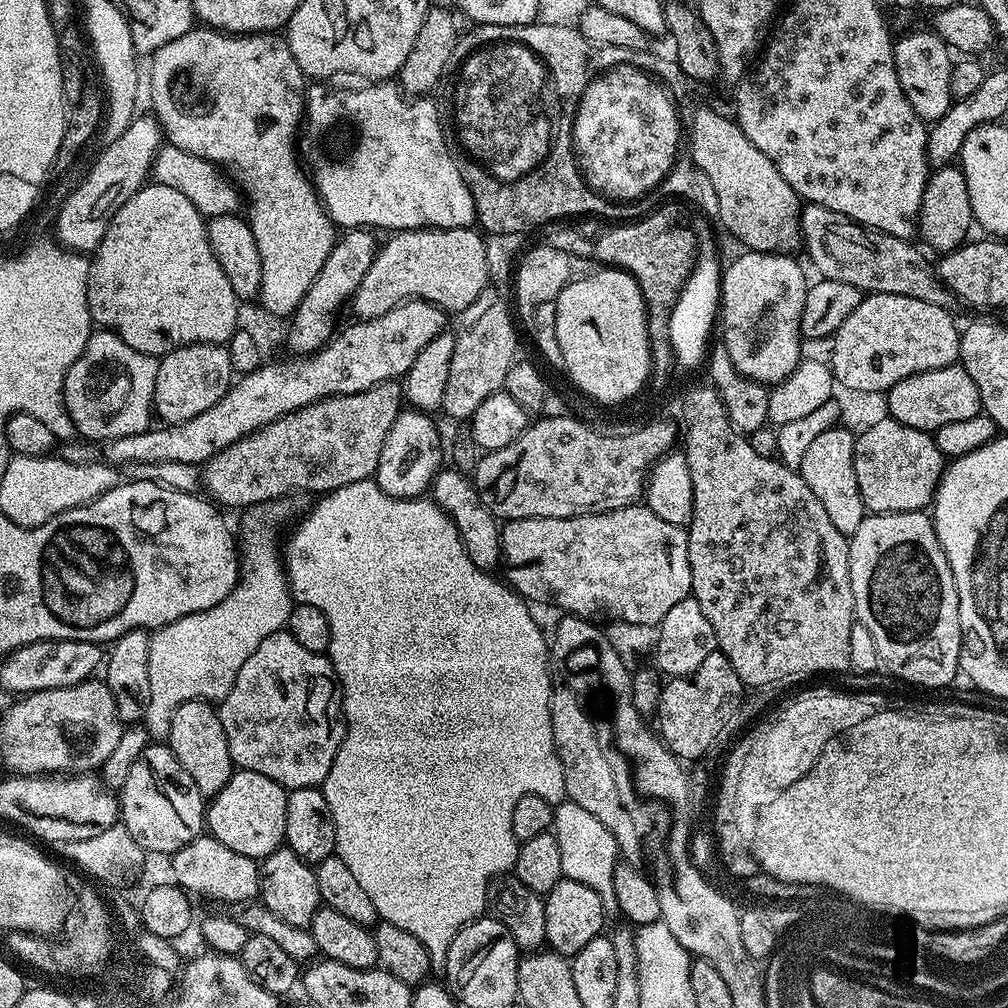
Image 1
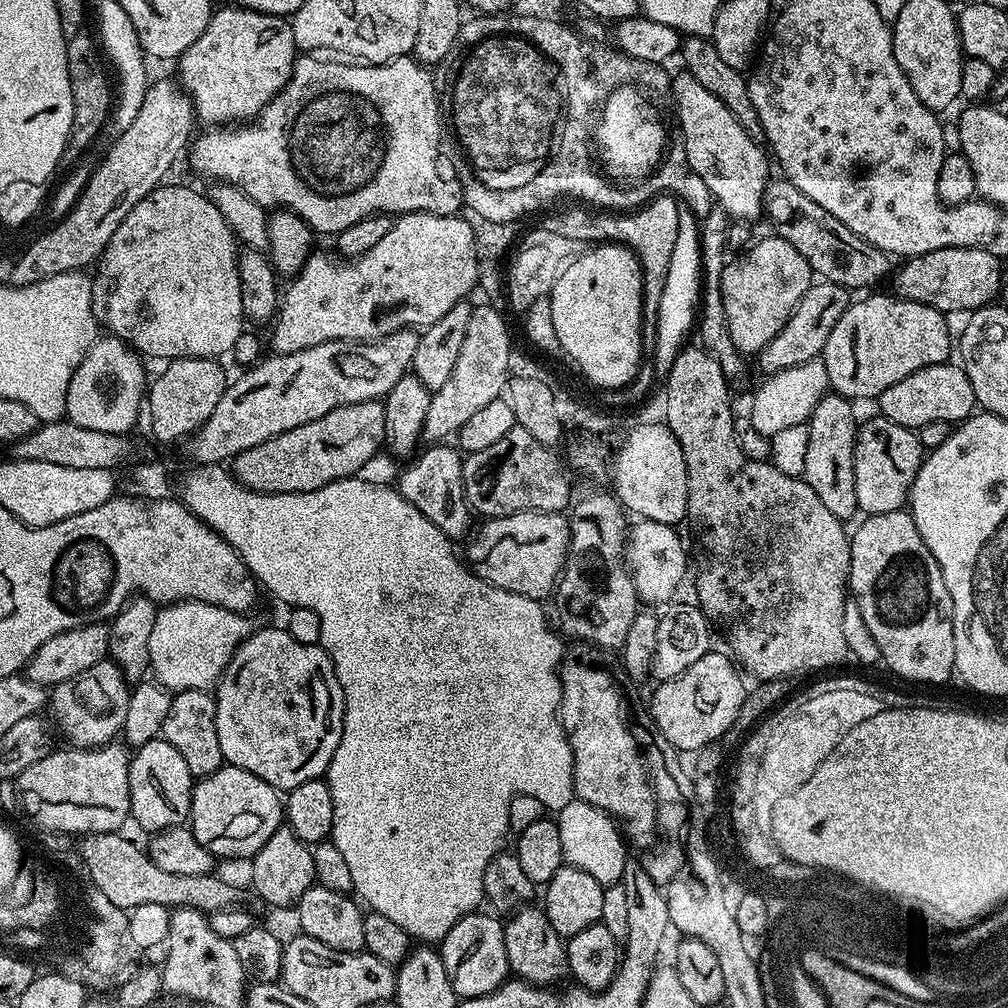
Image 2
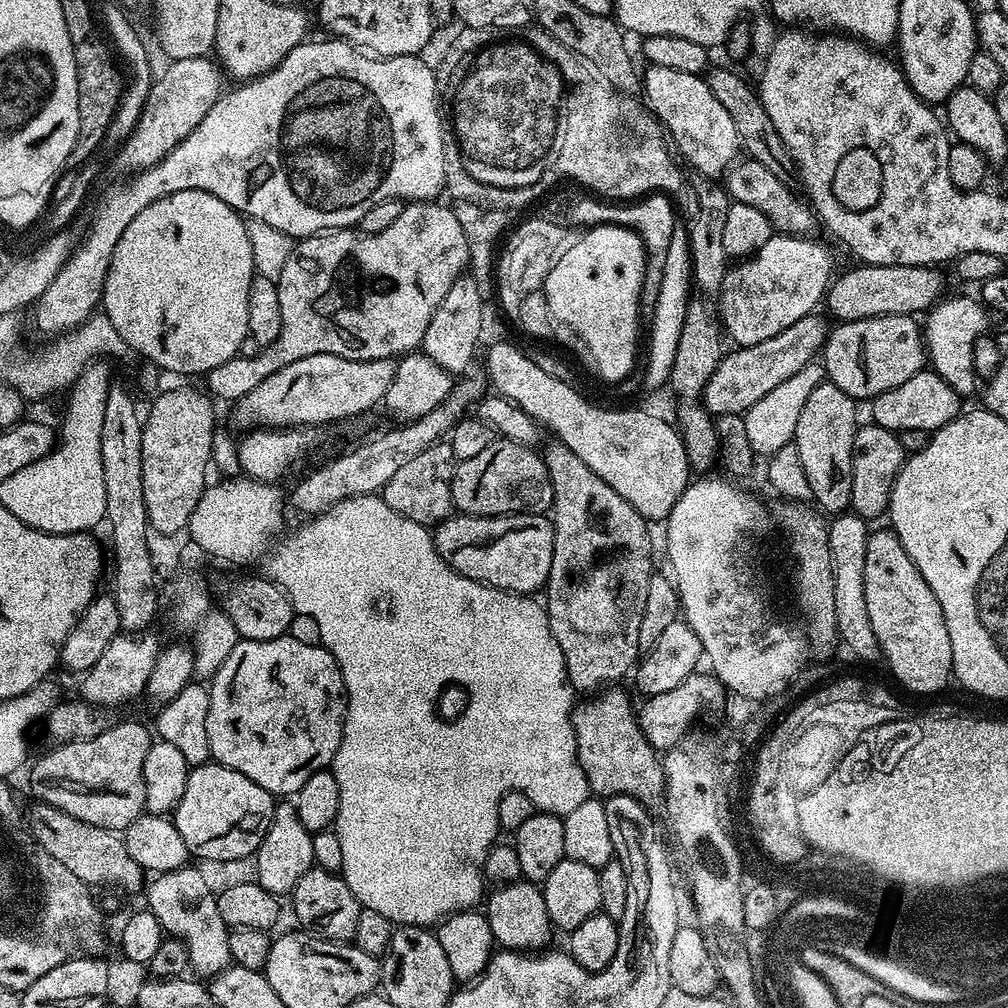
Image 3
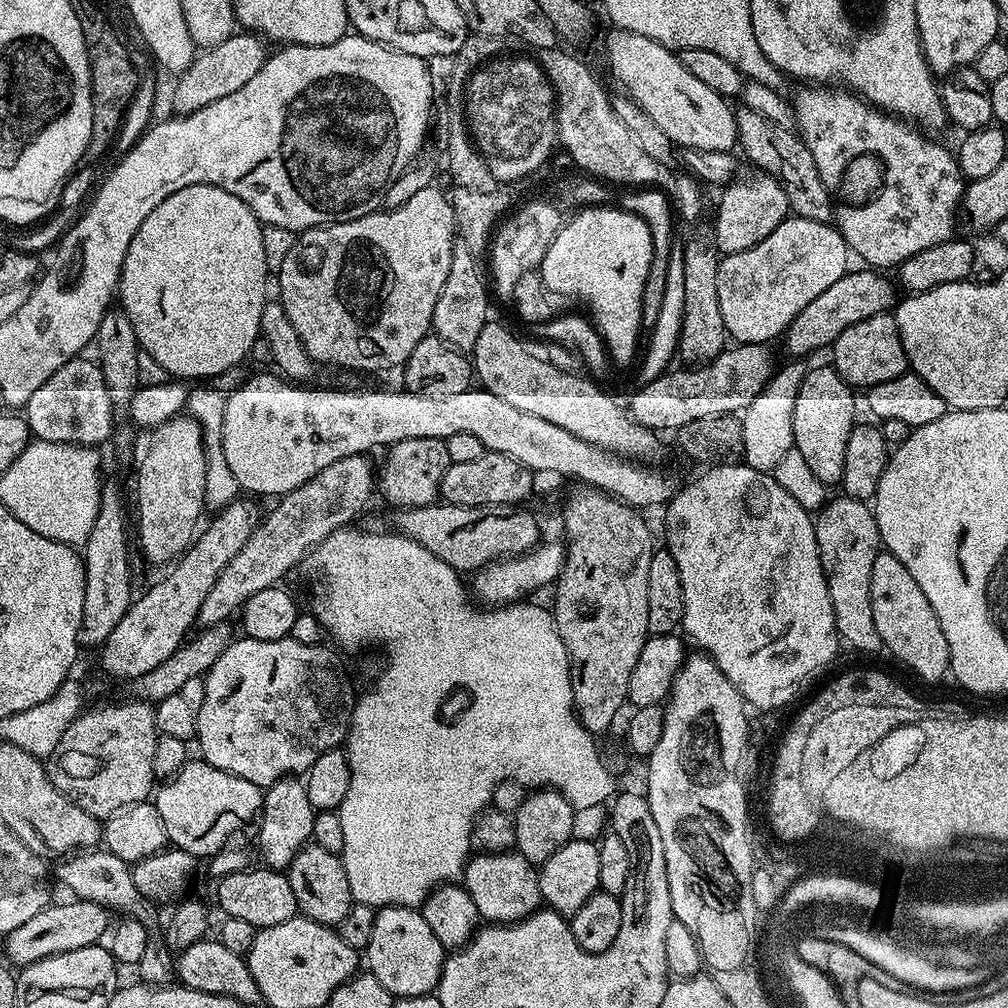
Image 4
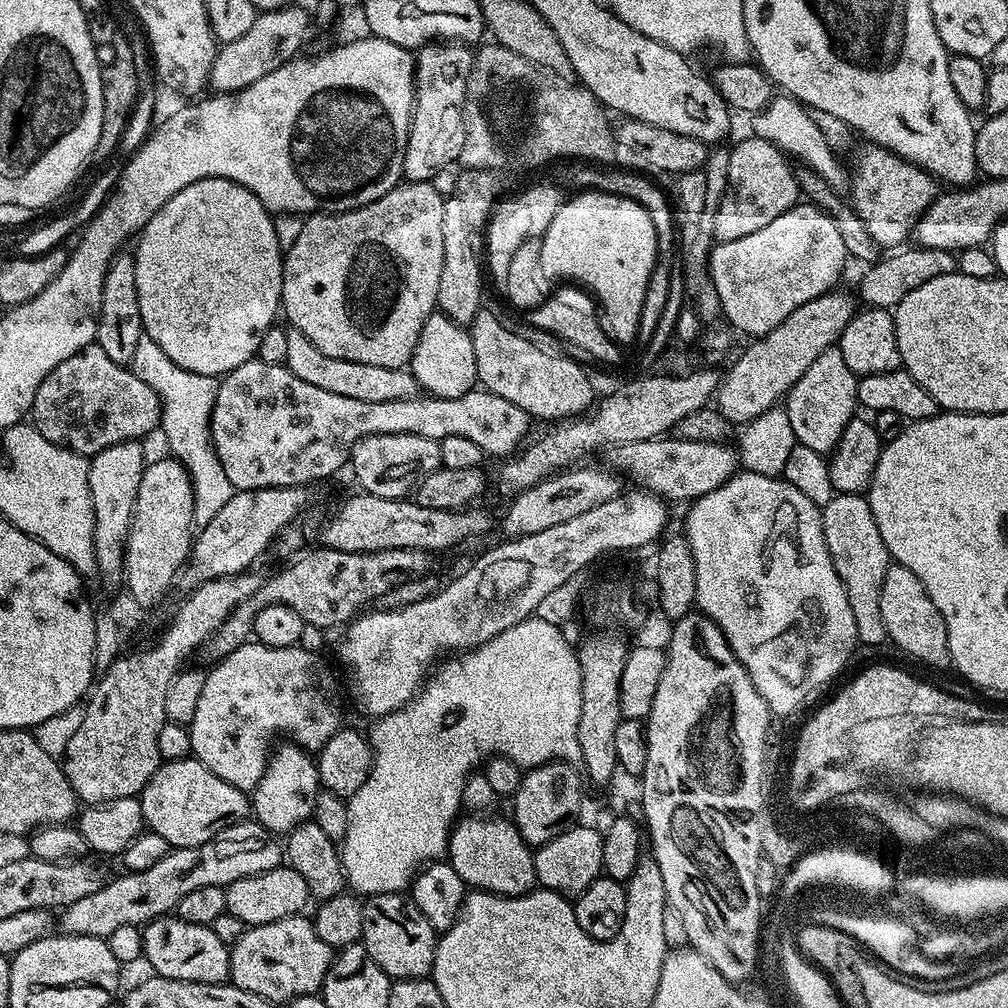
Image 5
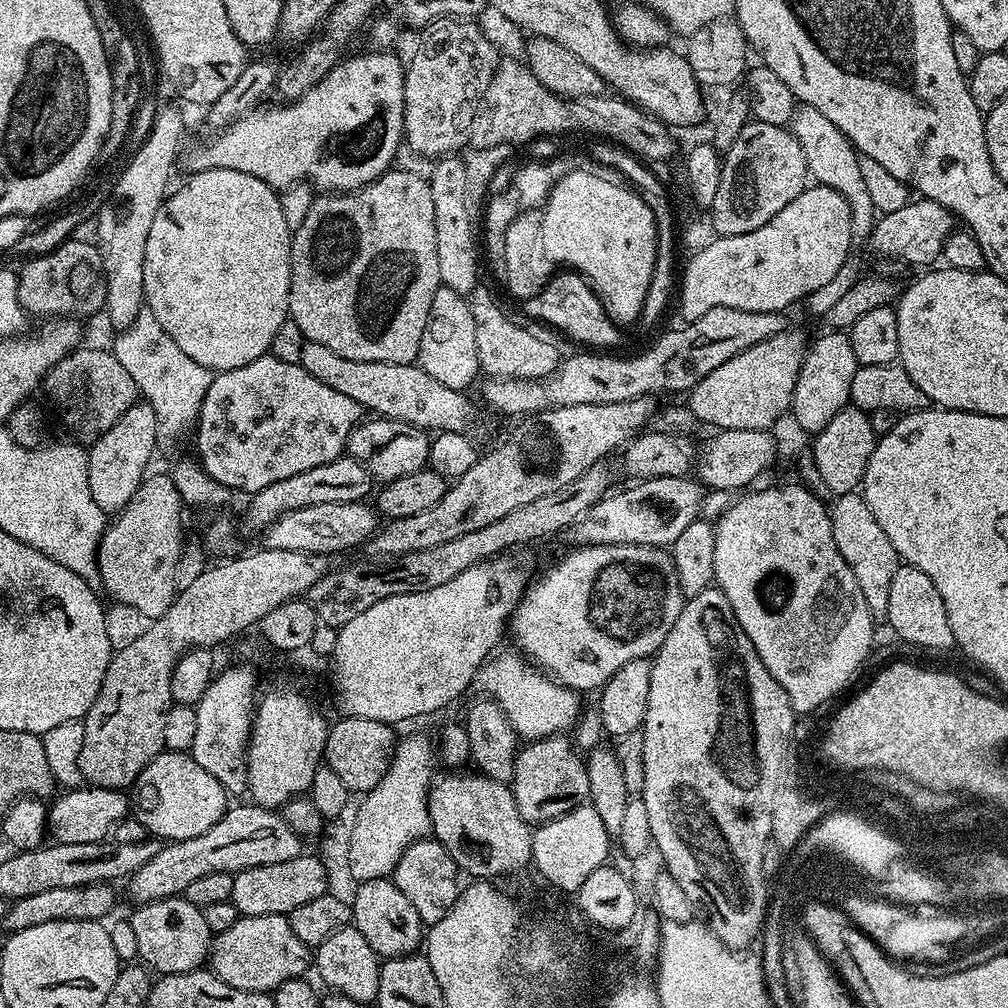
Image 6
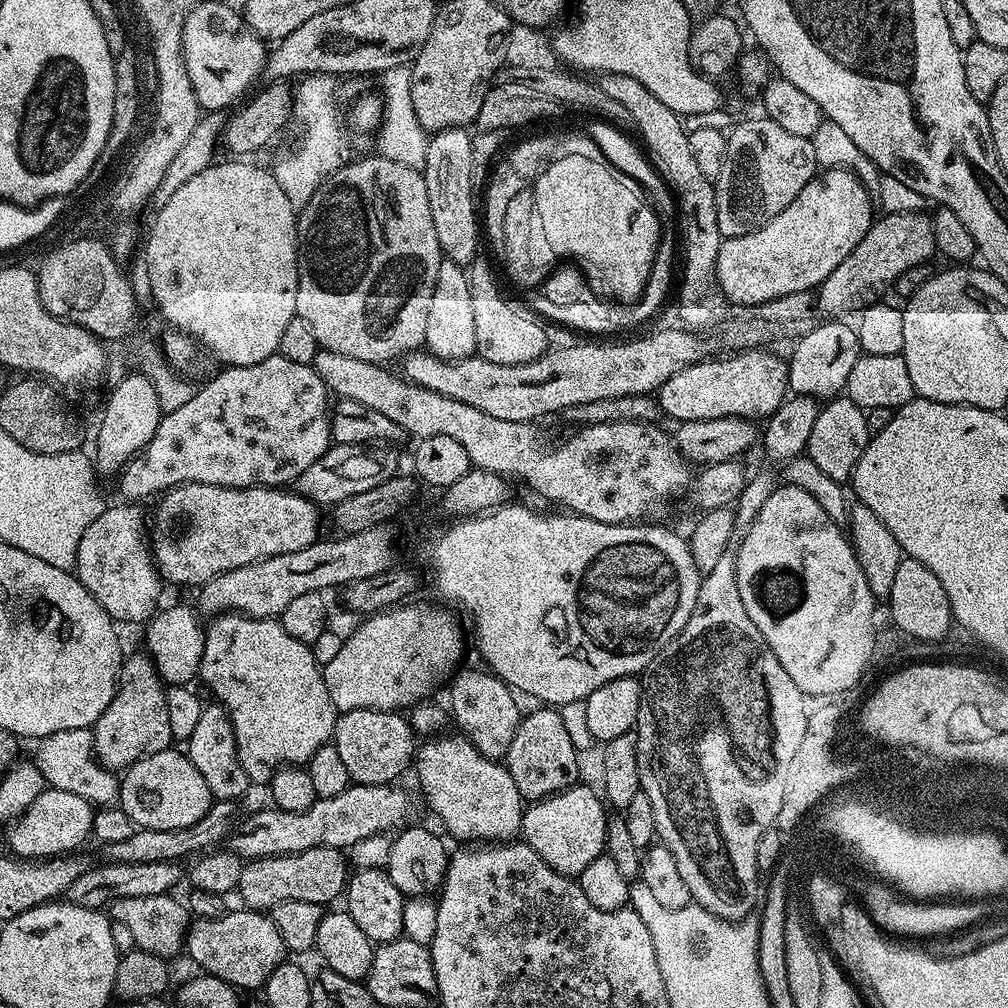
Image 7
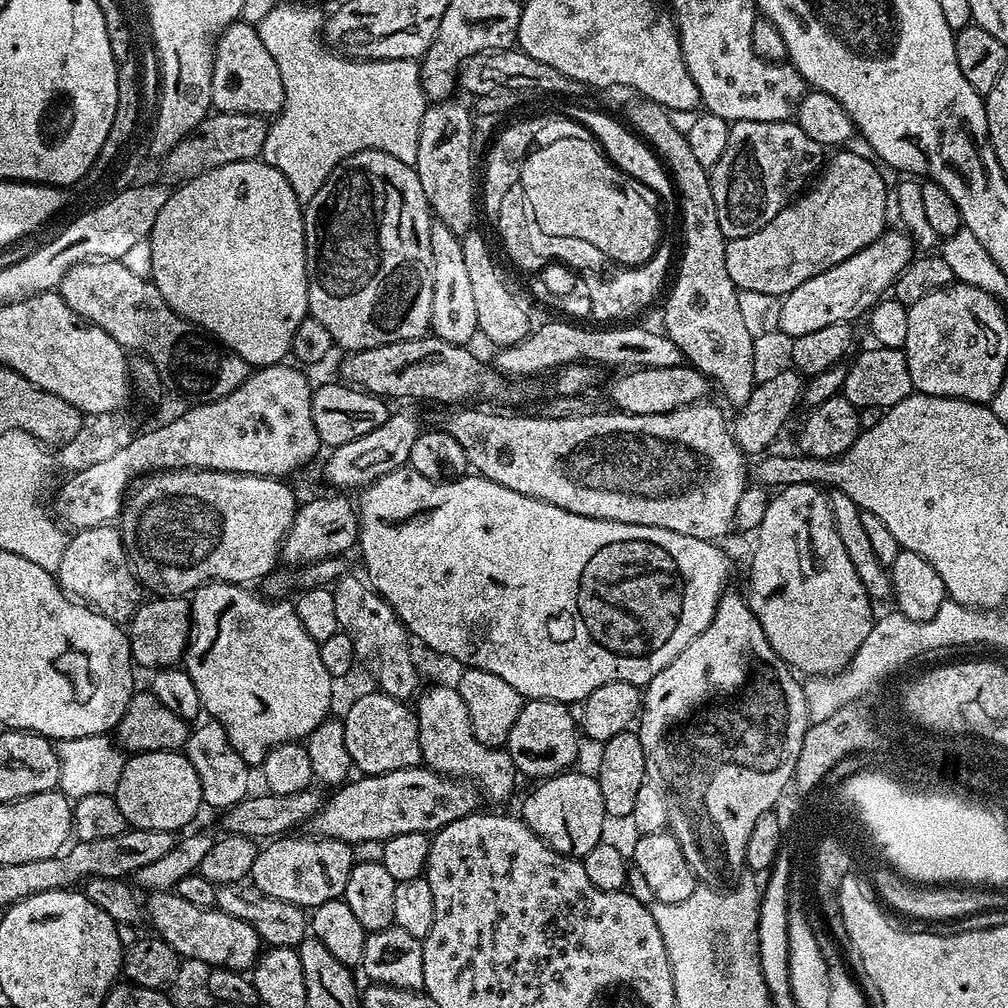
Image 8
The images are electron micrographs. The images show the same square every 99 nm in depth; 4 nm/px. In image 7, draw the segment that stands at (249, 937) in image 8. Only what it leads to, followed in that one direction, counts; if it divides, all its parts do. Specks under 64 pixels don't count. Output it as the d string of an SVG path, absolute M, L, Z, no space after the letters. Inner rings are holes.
M260 910L225 911L224 915L209 920L196 920L188 929L186 937L186 956L193 960L201 973L222 978L222 982L232 985L237 990L244 988L263 989L266 978L279 966L285 963L286 949L278 926L274 926L271 915Z

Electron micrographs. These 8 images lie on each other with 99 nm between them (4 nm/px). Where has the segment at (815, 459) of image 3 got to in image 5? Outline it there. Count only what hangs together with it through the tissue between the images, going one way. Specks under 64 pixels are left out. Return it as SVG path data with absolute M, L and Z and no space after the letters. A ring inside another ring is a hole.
M839 347L828 348L814 363L806 369L806 374L798 378L798 382L788 391L786 407L790 426L794 430L797 444L810 447L821 454L830 454L838 446L838 438L842 438L842 430L858 412L856 402L855 372L846 366L846 358L842 358Z

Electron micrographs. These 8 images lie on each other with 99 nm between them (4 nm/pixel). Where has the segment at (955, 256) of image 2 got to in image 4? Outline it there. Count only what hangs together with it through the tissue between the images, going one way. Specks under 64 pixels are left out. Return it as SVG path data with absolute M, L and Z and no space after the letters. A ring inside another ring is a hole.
M864 270L868 272L845 272L834 286L829 286L796 315L794 322L790 322L788 331L782 337L782 343L788 347L789 357L804 358L807 352L816 352L819 348L827 349L836 343L837 338L854 322L866 322L866 318L874 318L883 312L891 313L898 303L896 296L897 285L887 280L887 275L876 270Z

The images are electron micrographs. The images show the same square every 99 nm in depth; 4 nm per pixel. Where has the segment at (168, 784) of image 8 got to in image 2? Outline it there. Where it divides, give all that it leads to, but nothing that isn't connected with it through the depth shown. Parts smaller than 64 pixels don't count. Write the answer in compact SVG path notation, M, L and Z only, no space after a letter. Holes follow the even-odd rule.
M225 763L214 774L195 781L192 789L192 837L213 858L245 856L251 858L286 820L286 808L281 793L274 786L262 782L250 770Z

